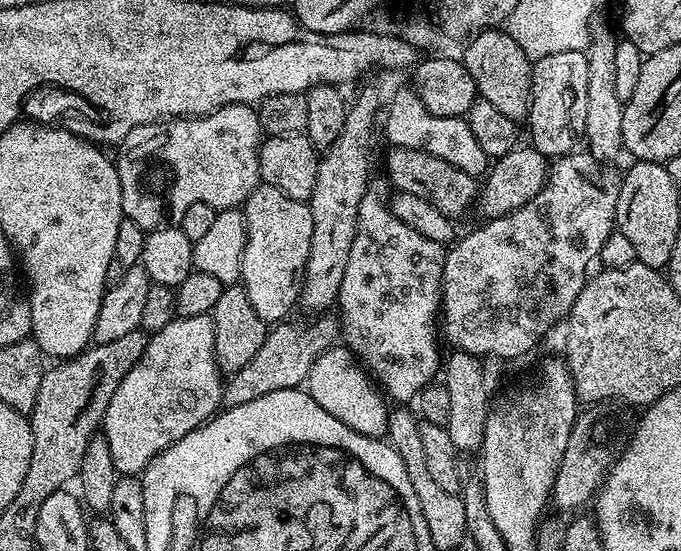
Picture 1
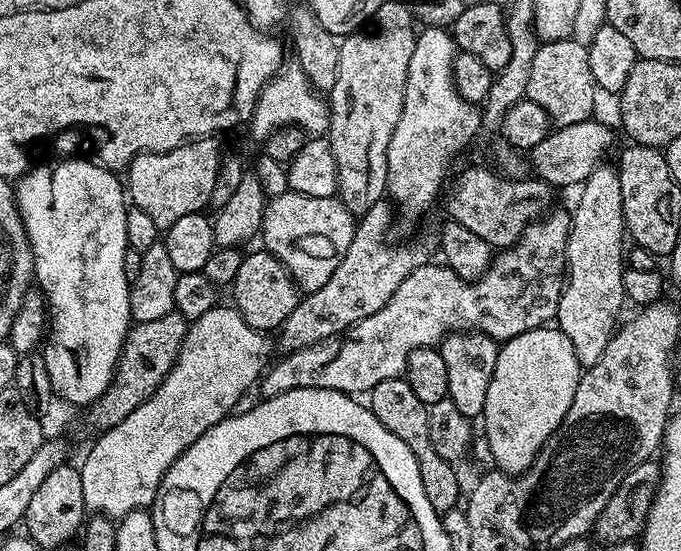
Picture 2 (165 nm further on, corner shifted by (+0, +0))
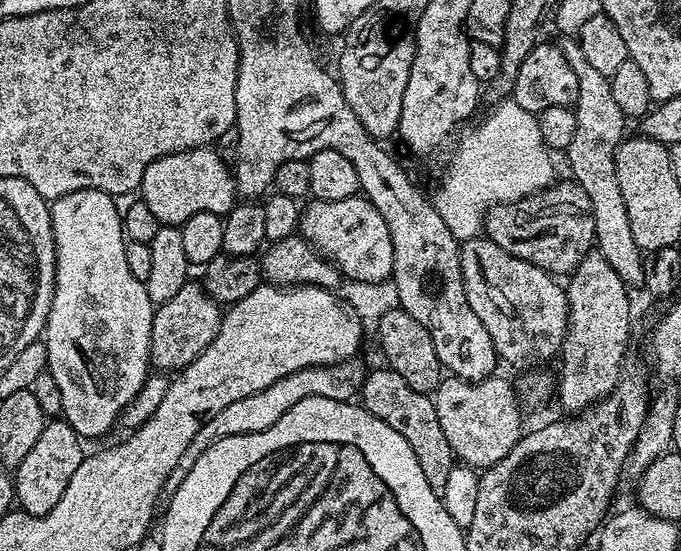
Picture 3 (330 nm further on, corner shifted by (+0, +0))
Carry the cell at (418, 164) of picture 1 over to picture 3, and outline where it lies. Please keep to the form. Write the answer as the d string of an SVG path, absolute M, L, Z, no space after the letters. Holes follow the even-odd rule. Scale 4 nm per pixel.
M571 179L562 180L549 184L533 196L509 204L493 204L484 216L482 229L483 235L502 246L506 254L514 254L514 258L522 258L557 278L571 274L596 243L594 214L586 190Z

